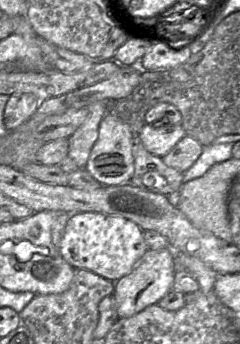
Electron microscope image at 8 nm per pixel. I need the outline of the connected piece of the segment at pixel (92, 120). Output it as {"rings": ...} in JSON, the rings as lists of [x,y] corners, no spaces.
{"rings":[[[94,102],[88,106],[89,114],[83,124],[69,137],[68,157],[73,159],[79,168],[84,168],[89,159],[92,147],[98,139],[99,125],[108,110],[107,102]]]}

